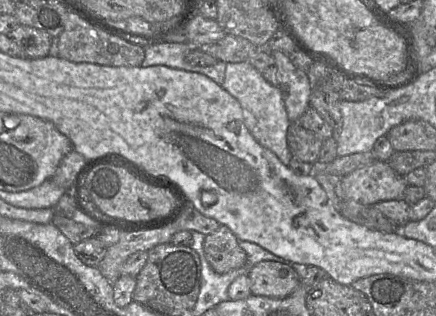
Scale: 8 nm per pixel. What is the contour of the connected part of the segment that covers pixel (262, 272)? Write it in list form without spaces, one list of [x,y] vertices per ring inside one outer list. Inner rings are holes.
[[[262,261],[248,274],[253,295],[283,299],[290,296],[300,285],[296,269],[289,263]]]

